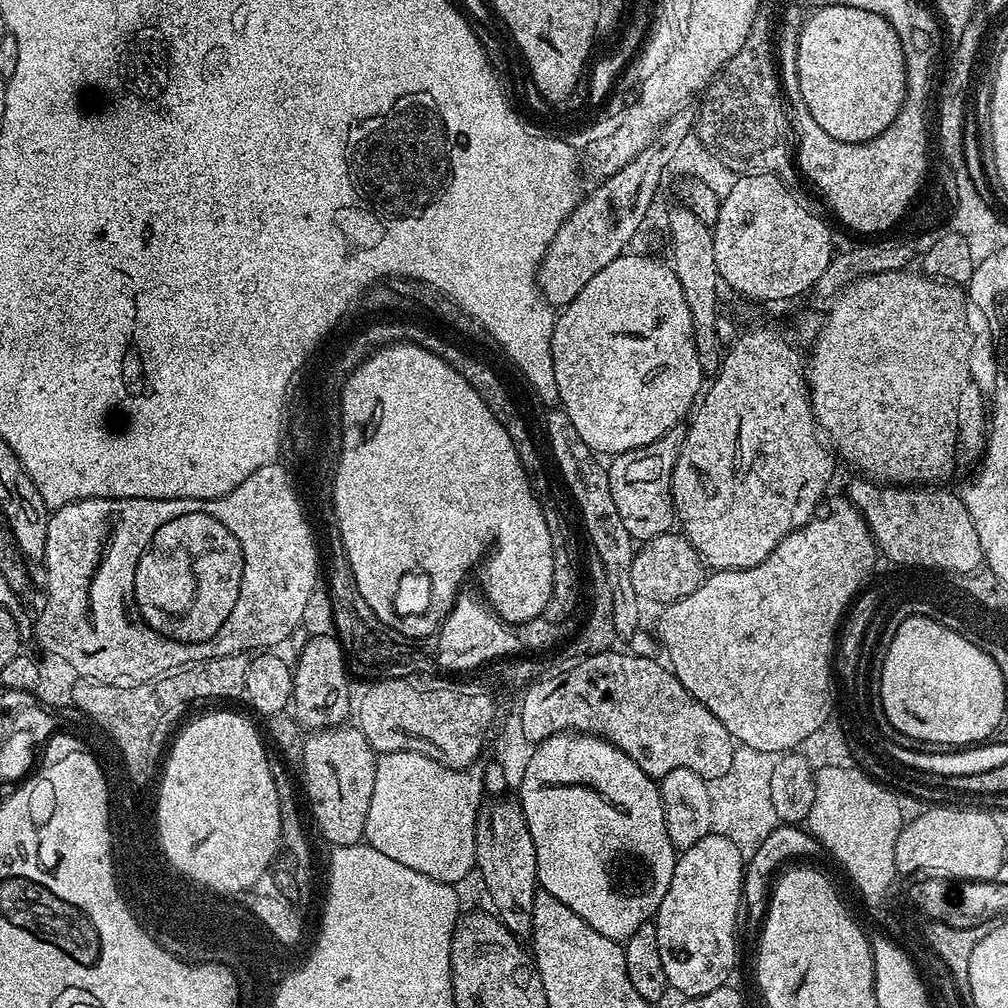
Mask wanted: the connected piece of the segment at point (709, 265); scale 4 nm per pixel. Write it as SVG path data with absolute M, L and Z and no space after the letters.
M675 211L676 228L672 231L672 252L670 263L678 282L682 282L682 292L690 309L691 324L694 326L695 348L699 352L699 365L705 375L712 376L719 371L722 363L722 345L719 340L718 292L722 281L714 262L714 238L712 228L703 224L697 214L688 215Z

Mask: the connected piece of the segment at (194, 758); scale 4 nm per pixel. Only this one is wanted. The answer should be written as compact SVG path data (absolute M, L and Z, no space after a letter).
M212 712L187 724L179 729L180 737L178 732L171 741L158 780L164 788L164 796L156 798L160 804L156 812L160 820L156 835L164 840L158 846L159 850L163 852L164 860L172 856L171 860L184 872L191 873L191 878L204 888L211 888L217 894L244 892L263 878L276 851L282 848L280 803L272 773L273 761L268 760L268 752L260 741L261 729L256 729L246 717L236 712Z

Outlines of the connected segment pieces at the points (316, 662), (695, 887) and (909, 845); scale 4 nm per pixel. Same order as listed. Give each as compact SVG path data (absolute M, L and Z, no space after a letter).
M313 635L313 640L304 644L300 657L294 660L292 673L292 704L299 723L308 730L331 730L343 725L348 716L348 707L354 700L348 697L350 672L346 667L344 649L335 635Z
M709 834L706 838L702 838L702 842L694 842L694 846L683 849L677 855L676 865L674 866L674 878L670 878L670 890L666 890L666 898L662 898L662 906L658 906L654 917L656 937L658 938L658 950L662 954L662 967L666 969L668 986L673 993L681 992L679 994L681 997L691 998L693 996L701 996L702 994L710 994L710 990L718 990L729 983L728 975L731 974L732 967L736 964L736 915L739 912L741 915L742 912L745 865L746 857L740 851L740 847L734 842L730 842L730 838L715 834Z
M943 806L929 807L928 812L922 814L918 818L905 824L904 828L900 830L900 837L896 843L896 870L901 877L912 876L915 872L924 872L920 874L927 874L932 878L947 878L952 882L963 882L965 880L994 880L1001 875L1000 867L1004 864L1004 832L1000 829L1000 824L995 820L997 817L988 810L977 810L974 808L945 808Z

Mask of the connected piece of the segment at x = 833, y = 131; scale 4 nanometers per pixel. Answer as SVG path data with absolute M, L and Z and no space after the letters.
M834 2L825 3L804 21L796 51L796 73L806 110L810 110L814 122L818 122L818 126L838 142L865 144L882 134L882 130L898 119L900 107L908 95L902 42L898 34L894 34L890 22L878 14L870 14L870 10L838 6Z

